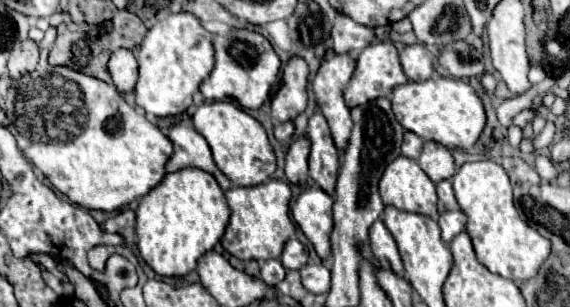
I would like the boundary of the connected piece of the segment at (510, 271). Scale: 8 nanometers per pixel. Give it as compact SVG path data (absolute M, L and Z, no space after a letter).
M490 160L466 162L454 174L452 186L462 212L468 216L466 232L472 238L478 260L490 272L500 274L516 284L534 278L544 260L550 256L552 242L518 216L518 210L512 202L512 184L504 168Z

